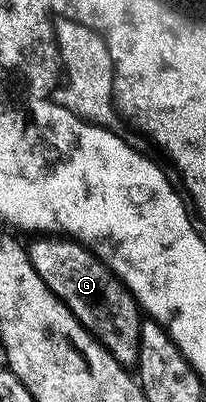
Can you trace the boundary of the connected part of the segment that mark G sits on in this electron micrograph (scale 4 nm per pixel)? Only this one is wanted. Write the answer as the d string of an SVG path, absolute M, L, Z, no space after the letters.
M35 237L32 239L35 240L33 240L31 244L28 242L25 248L27 250L29 261L33 265L33 269L37 269L37 277L41 277L41 281L45 281L45 285L49 285L49 289L52 293L57 296L58 299L69 308L69 310L71 310L73 317L77 317L79 324L82 325L82 327L86 329L87 332L89 332L92 337L94 337L94 339L117 360L117 362L124 365L138 364L139 346L141 345L141 325L143 324L143 319L141 318L141 308L139 304L136 303L135 298L131 296L130 289L128 289L126 285L124 285L123 282L121 282L119 278L117 278L117 276L115 276L114 273L112 273L112 271L110 271L109 268L93 254L93 252L91 252L90 249L83 246L82 243L70 237Z

